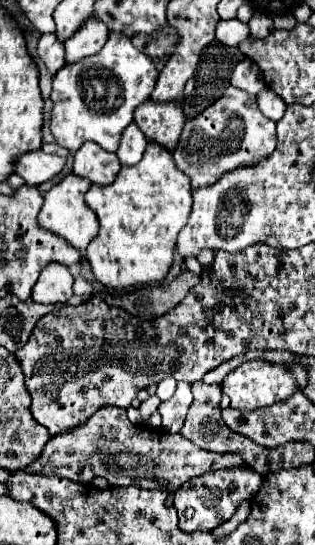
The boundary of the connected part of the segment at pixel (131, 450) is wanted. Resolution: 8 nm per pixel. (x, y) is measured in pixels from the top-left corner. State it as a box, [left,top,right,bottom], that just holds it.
[26,407,246,491]

